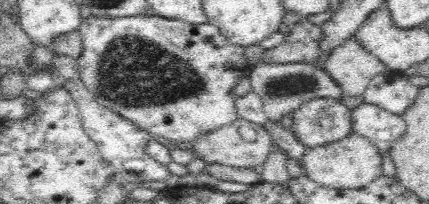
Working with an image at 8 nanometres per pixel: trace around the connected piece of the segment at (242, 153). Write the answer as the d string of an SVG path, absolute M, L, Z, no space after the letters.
M239 117L231 125L203 134L192 145L197 155L200 155L200 159L203 159L206 163L257 171L261 170L273 147L271 136L262 125L251 123Z

